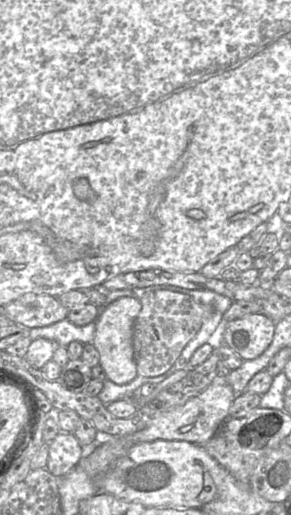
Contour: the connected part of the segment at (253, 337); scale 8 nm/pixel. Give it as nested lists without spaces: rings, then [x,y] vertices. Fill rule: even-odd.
[[[263,313],[245,315],[226,324],[224,343],[244,361],[256,359],[271,344],[275,324]]]

